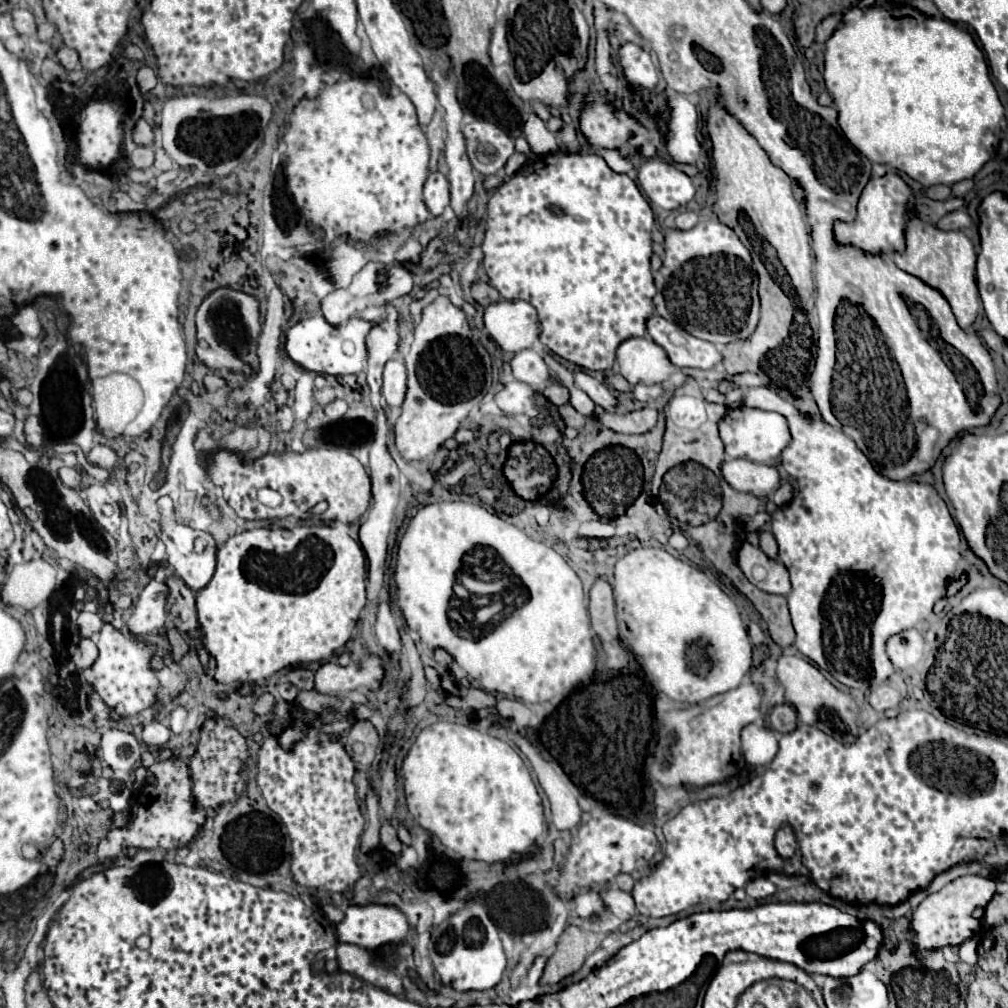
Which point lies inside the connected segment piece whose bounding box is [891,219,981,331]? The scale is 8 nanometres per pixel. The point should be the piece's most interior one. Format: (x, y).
(945, 260)

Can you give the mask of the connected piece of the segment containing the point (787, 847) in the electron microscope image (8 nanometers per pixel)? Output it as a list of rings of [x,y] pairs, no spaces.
[[[783,825],[777,835],[775,835],[775,849],[781,857],[789,859],[795,855],[795,849],[797,849],[797,841],[795,841],[795,833],[789,825]]]

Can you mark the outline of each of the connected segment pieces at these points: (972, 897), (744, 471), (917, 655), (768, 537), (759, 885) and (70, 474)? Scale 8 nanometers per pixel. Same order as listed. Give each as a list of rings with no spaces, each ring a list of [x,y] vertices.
[[[963,875],[947,883],[937,893],[925,897],[911,917],[911,925],[917,941],[915,943],[917,955],[923,955],[935,947],[961,945],[965,939],[969,939],[973,931],[981,925],[985,905],[991,901],[993,893],[995,893],[995,879],[981,875]]]
[[[725,459],[721,463],[723,479],[737,491],[757,497],[771,495],[779,487],[779,471],[747,459]]]
[[[907,629],[887,641],[887,655],[891,663],[899,669],[909,669],[917,665],[923,655],[925,639],[917,629]]]
[[[763,529],[763,531],[759,533],[759,547],[761,547],[771,559],[777,557],[777,541],[775,541],[775,537],[773,537],[773,533],[771,533],[769,529]]]
[[[757,877],[757,879],[751,879],[747,885],[745,885],[745,893],[753,899],[765,899],[769,895],[775,893],[775,885],[771,881],[767,881],[765,877]]]
[[[61,467],[59,469],[59,477],[61,481],[71,487],[71,489],[81,489],[81,473],[75,469],[75,467]]]

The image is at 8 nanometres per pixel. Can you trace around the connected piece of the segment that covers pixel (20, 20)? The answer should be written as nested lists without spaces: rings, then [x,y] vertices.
[[[15,9],[11,17],[13,17],[13,27],[17,29],[17,33],[21,33],[21,35],[35,35],[37,25],[35,25],[35,17],[33,17],[31,11]]]

